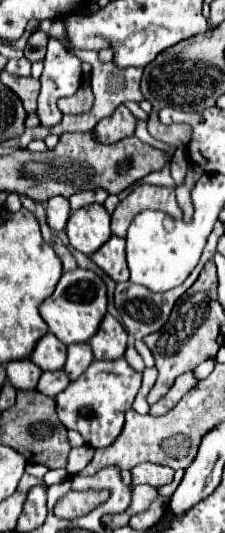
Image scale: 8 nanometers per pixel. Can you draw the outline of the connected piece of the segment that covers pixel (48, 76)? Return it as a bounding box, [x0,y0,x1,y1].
[37,39,81,129]

